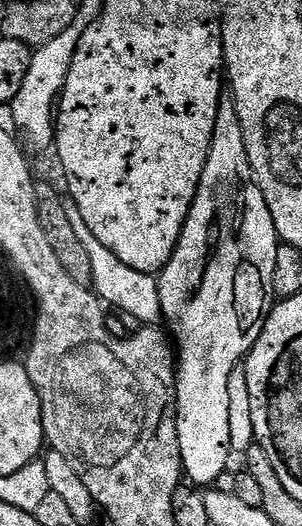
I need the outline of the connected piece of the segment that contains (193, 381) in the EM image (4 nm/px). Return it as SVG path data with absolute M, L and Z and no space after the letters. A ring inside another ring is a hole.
M223 98L218 103L208 162L204 166L204 174L200 174L196 198L172 258L158 276L162 320L176 345L178 437L182 471L191 485L213 485L220 474L227 471L229 464L226 463L232 459L228 430L228 382L232 378L232 370L239 367L252 346L256 346L262 327L266 324L268 305L274 290L272 270L276 270L279 243L268 202L264 202L264 194L250 169L248 150L244 146L244 130L240 130L240 118L234 109L233 99Z

